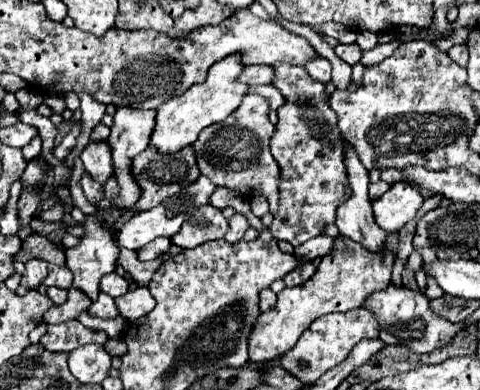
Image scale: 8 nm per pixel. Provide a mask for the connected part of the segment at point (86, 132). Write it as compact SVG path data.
M87 92L78 93L80 99L80 110L82 112L81 121L83 122L83 130L78 138L73 152L64 159L64 162L73 170L74 159L80 156L84 148L89 144L90 135L93 128L101 122L101 119L106 111L106 106L97 100L93 99Z

